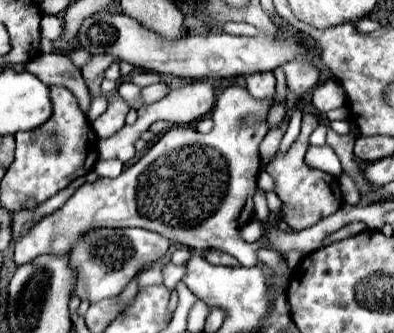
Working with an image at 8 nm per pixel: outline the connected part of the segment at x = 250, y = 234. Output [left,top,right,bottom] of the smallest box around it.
[241,221,263,241]

